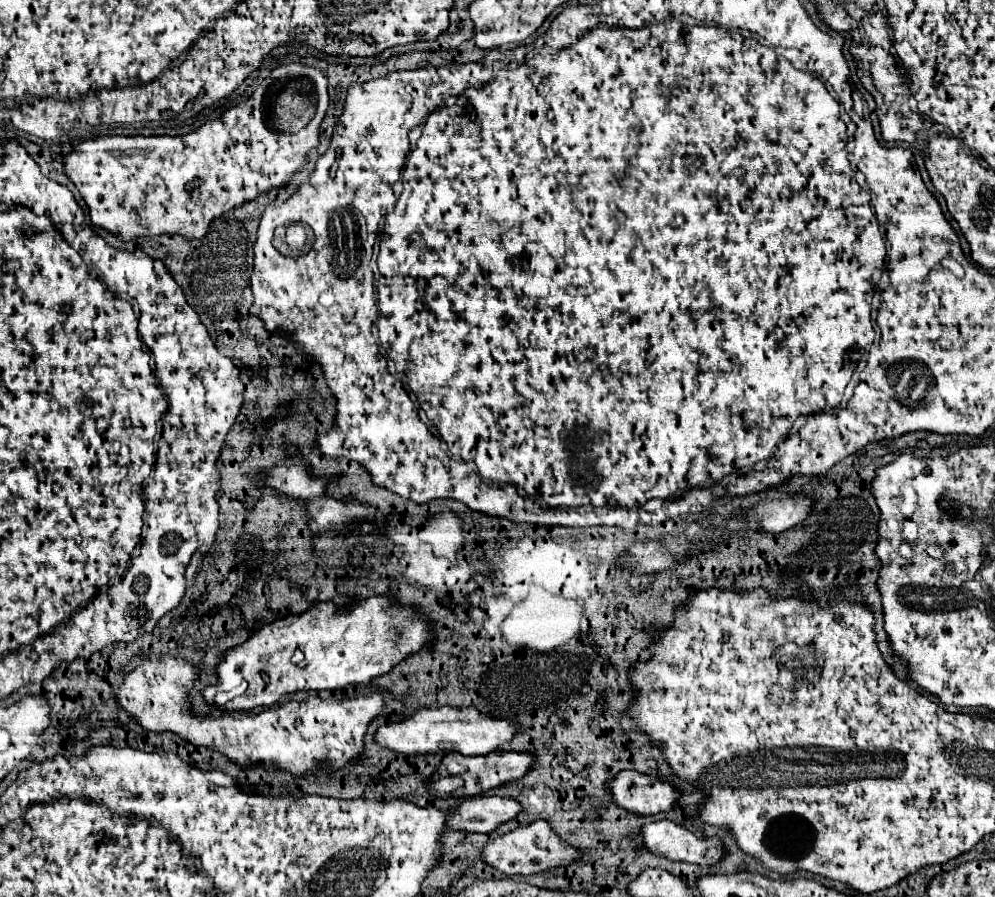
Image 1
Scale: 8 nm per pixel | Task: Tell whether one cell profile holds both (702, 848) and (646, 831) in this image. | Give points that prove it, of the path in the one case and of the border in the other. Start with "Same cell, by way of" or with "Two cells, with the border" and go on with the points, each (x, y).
Same cell, by way of (674, 839)

